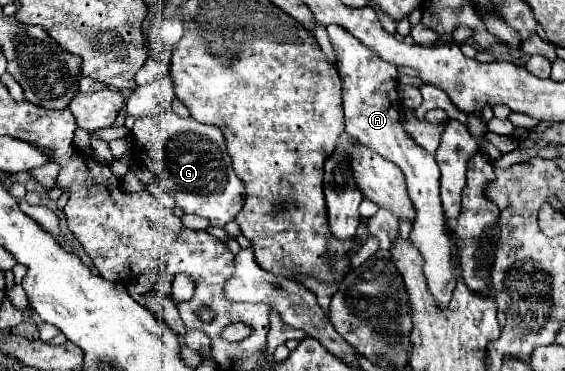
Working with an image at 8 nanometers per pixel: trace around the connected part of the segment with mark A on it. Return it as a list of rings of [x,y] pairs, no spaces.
[[[327,25],[329,39],[337,55],[337,71],[343,81],[343,111],[345,111],[345,133],[355,141],[367,145],[377,155],[395,163],[407,179],[409,197],[417,209],[417,219],[411,229],[409,239],[415,243],[417,251],[423,257],[423,273],[427,279],[427,289],[431,291],[435,305],[447,309],[457,277],[455,277],[455,255],[453,255],[453,237],[445,221],[445,211],[439,197],[439,167],[433,155],[419,147],[401,125],[401,101],[397,97],[397,67],[375,55],[369,47],[363,47],[359,39],[351,37],[343,27]]]

